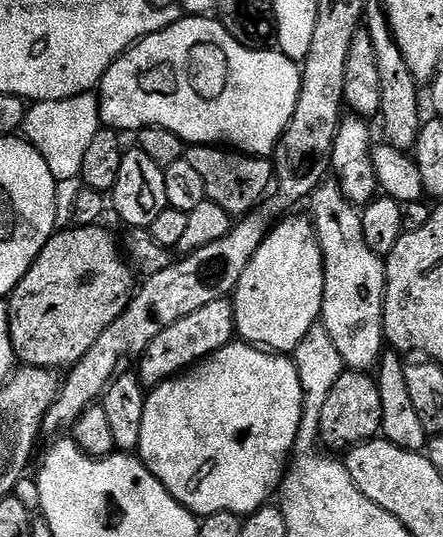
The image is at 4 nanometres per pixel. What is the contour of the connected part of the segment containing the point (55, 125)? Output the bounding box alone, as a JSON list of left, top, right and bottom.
[20,92,101,183]

